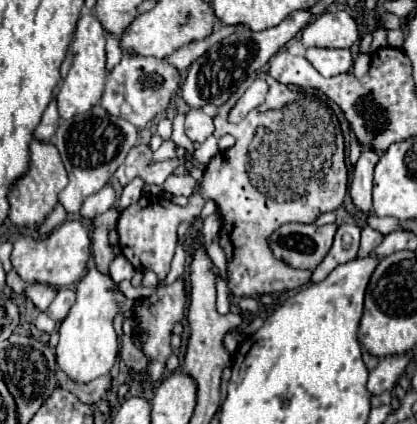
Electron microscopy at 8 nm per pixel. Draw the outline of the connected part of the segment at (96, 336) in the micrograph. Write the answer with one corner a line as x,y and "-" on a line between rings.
90,267
86,275
78,281
76,303
68,311
60,325
60,341
56,345
58,367
78,383
90,383
92,379
106,375
116,361
116,331
114,317
122,313
124,317
134,315
134,299
128,299
108,273
100,273

